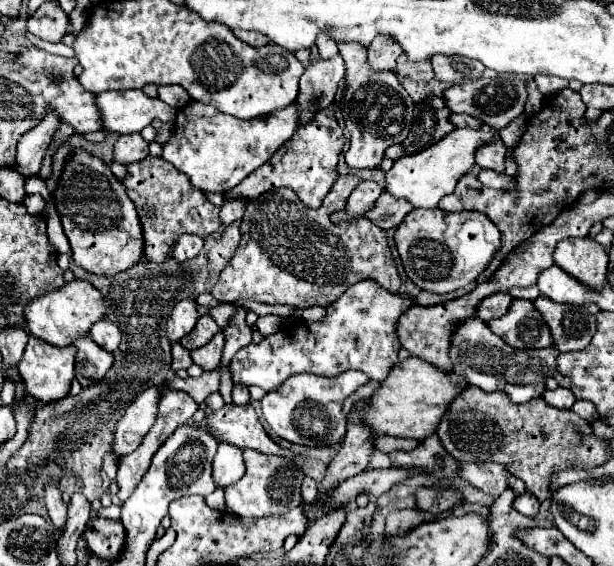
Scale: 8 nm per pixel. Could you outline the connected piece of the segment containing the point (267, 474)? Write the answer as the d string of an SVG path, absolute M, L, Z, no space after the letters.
M244 450L244 464L246 474L234 486L224 488L228 510L232 510L238 516L262 518L270 514L286 514L300 504L300 486L304 472L292 458L266 456L256 450Z

